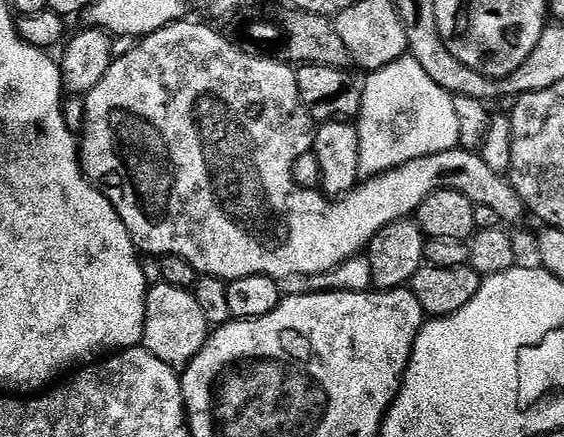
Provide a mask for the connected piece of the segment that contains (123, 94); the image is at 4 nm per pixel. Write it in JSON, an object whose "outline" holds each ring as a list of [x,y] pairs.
{"outline":[[[191,18],[173,20],[162,30],[143,37],[133,44],[136,45],[125,56],[117,55],[113,59],[110,70],[106,70],[106,78],[102,78],[102,82],[98,82],[98,86],[94,86],[94,90],[90,90],[83,97],[84,137],[82,135],[79,137],[78,147],[80,164],[84,167],[85,176],[114,206],[114,210],[120,215],[130,234],[132,243],[141,253],[157,258],[181,256],[186,258],[186,262],[190,262],[190,266],[194,266],[197,274],[213,276],[219,280],[231,282],[238,278],[270,276],[277,282],[284,282],[287,276],[295,278],[328,272],[352,256],[361,255],[362,250],[367,249],[368,243],[388,224],[409,219],[420,209],[422,202],[430,198],[430,194],[443,188],[458,190],[466,194],[466,198],[470,198],[473,204],[487,206],[489,210],[496,211],[498,218],[505,225],[516,224],[526,216],[522,198],[518,198],[518,194],[512,189],[511,179],[505,173],[490,170],[490,166],[486,166],[486,162],[480,157],[479,151],[468,151],[459,146],[442,154],[416,158],[414,162],[383,172],[381,176],[365,179],[351,192],[347,192],[343,198],[326,198],[323,191],[298,186],[294,178],[294,162],[302,158],[302,154],[312,151],[314,121],[300,97],[293,65],[267,56],[246,54],[239,43],[231,44],[226,37],[219,36],[210,25],[195,24]]]}

